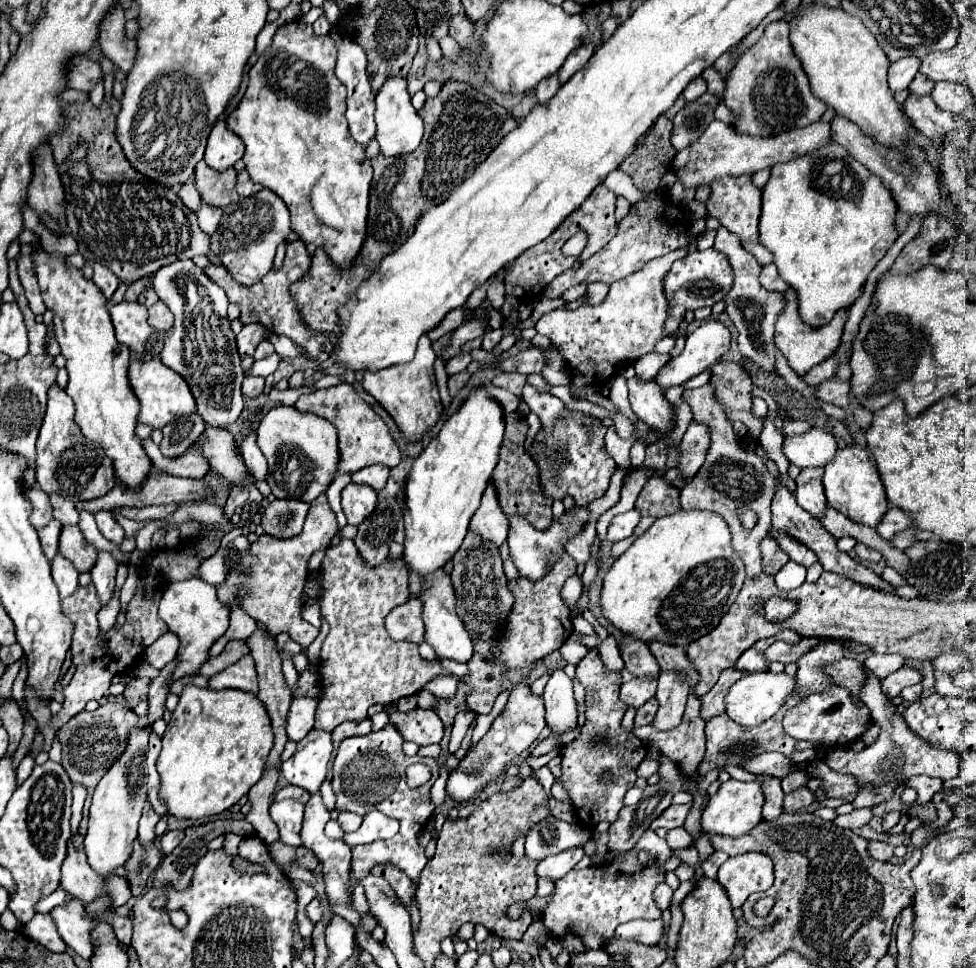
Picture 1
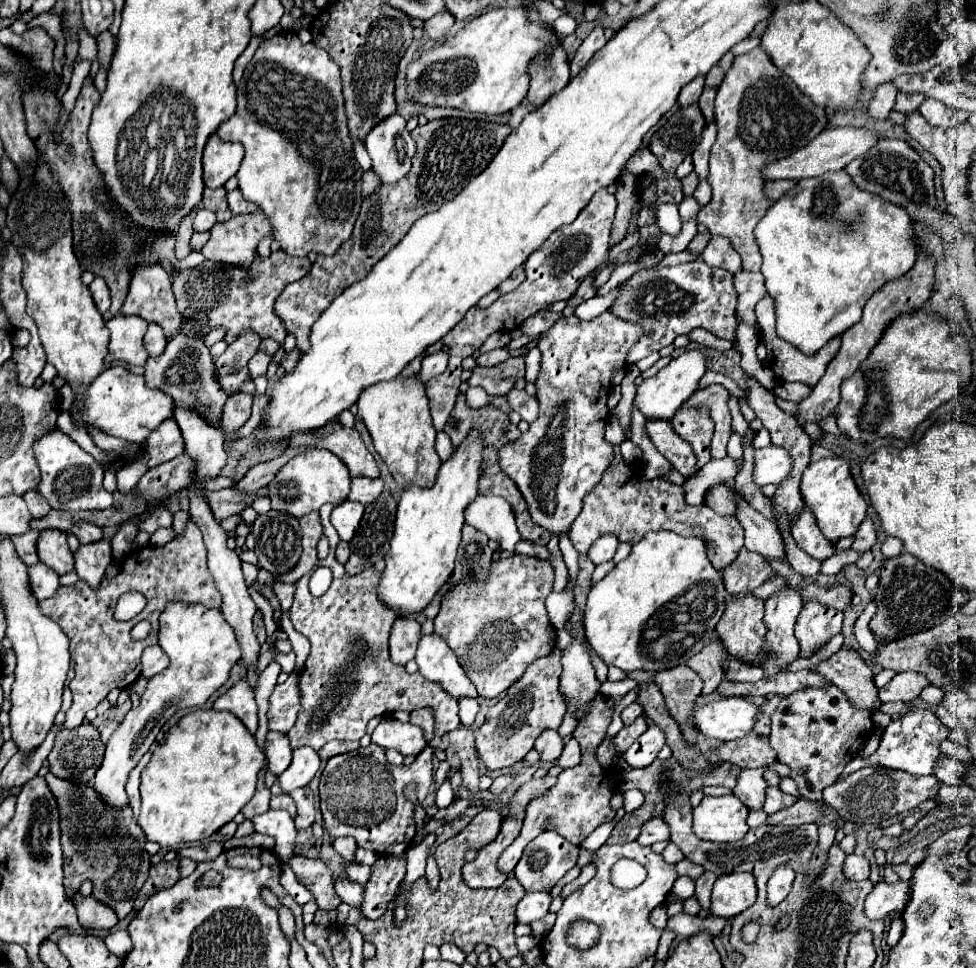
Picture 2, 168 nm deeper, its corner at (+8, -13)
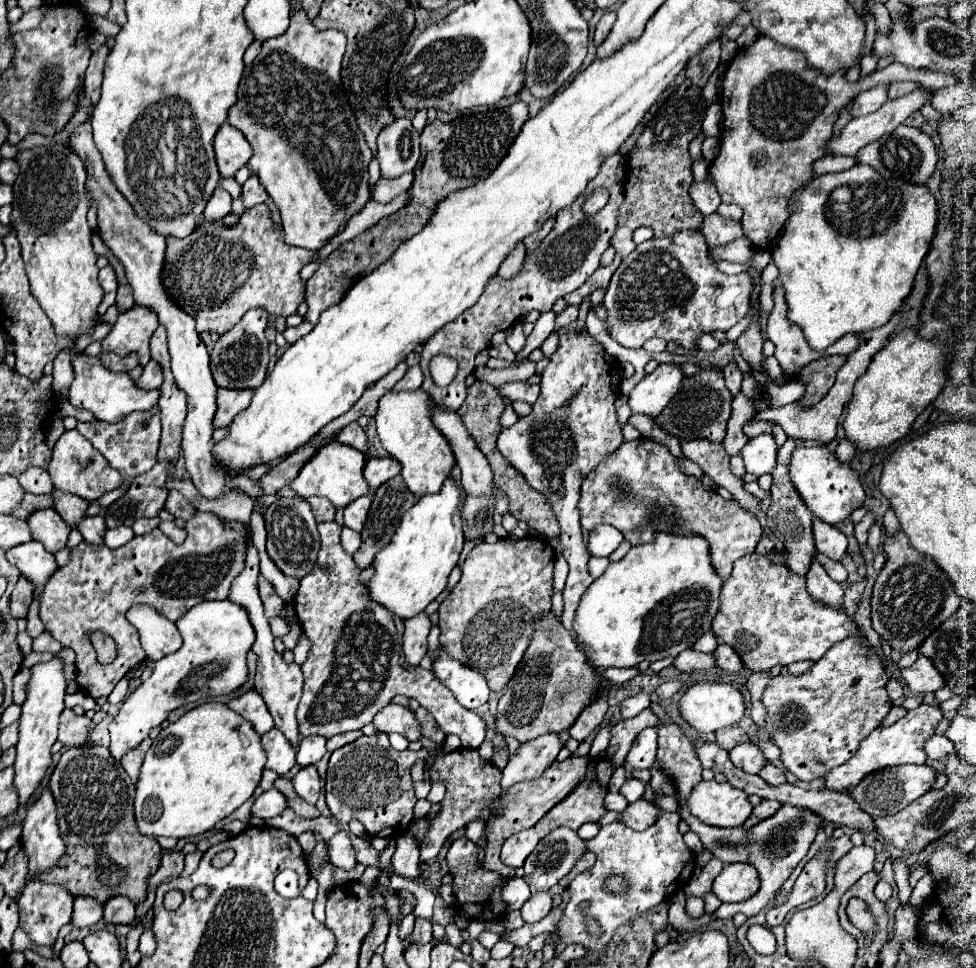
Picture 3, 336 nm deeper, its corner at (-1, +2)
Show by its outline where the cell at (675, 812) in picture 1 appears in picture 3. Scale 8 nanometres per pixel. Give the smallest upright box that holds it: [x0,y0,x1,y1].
[621,800,663,830]

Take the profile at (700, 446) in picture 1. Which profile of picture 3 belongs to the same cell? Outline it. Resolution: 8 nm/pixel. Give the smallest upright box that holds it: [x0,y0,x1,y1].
[657,370,731,442]

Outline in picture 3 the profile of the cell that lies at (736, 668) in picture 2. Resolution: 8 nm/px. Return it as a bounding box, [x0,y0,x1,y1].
[713,644,745,672]

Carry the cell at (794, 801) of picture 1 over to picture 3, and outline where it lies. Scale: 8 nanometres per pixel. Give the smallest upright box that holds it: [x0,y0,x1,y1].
[759,764,787,786]

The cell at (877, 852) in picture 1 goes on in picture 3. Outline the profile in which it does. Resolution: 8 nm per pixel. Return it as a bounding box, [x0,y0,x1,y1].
[835,846,875,896]

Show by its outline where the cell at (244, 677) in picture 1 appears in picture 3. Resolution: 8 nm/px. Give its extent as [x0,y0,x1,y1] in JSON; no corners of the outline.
[229,688,273,734]

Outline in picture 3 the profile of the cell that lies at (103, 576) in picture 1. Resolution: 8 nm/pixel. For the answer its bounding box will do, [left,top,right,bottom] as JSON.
[77,516,107,546]

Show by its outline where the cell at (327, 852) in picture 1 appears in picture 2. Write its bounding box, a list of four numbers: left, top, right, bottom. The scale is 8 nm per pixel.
[290,787,314,829]

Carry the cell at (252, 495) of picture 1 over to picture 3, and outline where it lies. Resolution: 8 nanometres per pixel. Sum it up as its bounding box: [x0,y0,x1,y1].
[305,362,407,446]

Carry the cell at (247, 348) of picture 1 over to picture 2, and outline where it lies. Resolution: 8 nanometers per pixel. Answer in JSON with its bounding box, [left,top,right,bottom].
[216,329,260,395]

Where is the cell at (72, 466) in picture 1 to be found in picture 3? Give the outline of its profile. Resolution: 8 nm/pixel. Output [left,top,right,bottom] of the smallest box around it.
[47,430,121,500]

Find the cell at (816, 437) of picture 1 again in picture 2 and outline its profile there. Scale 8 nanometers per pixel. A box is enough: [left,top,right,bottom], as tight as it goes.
[754,445,792,487]

